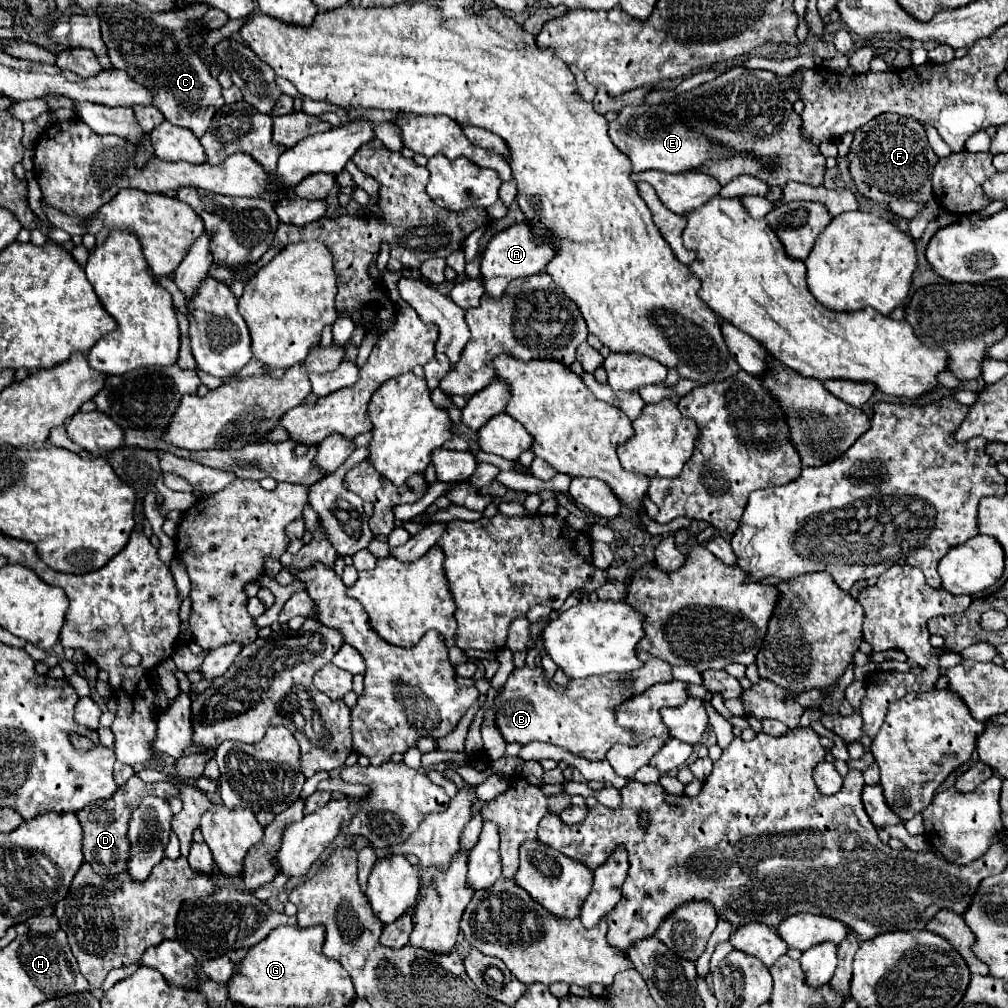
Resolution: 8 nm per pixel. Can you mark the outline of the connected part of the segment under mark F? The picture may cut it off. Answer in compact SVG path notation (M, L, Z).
M883 113L871 119L867 125L855 131L855 139L849 149L849 161L851 177L859 193L879 205L887 205L895 199L919 203L933 199L931 175L937 155L929 147L923 125L913 117Z

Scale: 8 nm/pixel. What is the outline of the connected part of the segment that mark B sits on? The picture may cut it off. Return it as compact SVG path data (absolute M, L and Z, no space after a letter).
M525 665L509 675L497 699L495 717L507 743L527 745L529 741L543 741L559 745L587 761L599 761L605 759L615 743L631 745L631 733L615 725L615 709L633 695L629 673L571 679L565 687L557 687L545 681L541 667L531 669Z

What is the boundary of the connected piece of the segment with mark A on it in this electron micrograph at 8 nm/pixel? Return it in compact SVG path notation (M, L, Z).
M519 223L511 225L509 229L497 233L485 247L483 251L483 261L481 261L481 277L485 283L485 291L491 293L493 297L501 297L509 281L517 277L531 277L535 273L545 271L547 263L555 257L557 247L553 247L545 237L535 237L533 227L529 223Z

